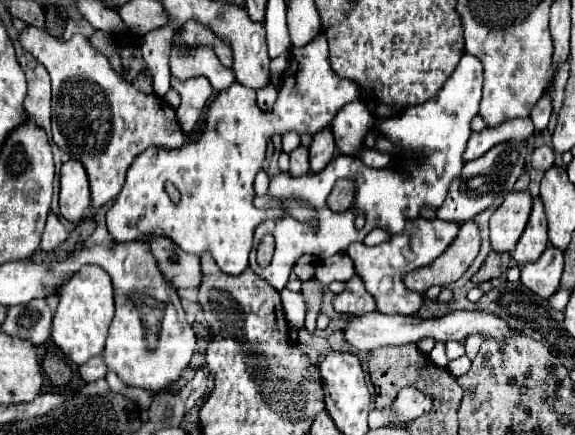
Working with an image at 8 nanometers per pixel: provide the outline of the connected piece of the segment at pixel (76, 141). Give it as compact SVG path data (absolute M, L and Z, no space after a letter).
M28 26L28 30L24 30L20 34L20 42L22 42L24 50L32 52L32 56L46 66L46 70L52 78L52 114L54 114L52 140L58 148L68 152L70 158L82 162L82 166L86 168L86 174L88 174L88 180L90 180L92 210L98 210L108 200L116 198L116 194L124 186L126 170L130 168L130 164L134 162L134 158L138 154L142 154L144 150L148 150L152 146L174 150L174 148L182 148L182 144L186 142L186 136L180 130L174 108L166 106L164 98L160 98L156 94L146 96L142 90L134 88L134 84L126 82L110 66L108 58L100 50L94 50L90 46L86 36L76 34L70 40L62 42L62 40L50 36L46 30Z

